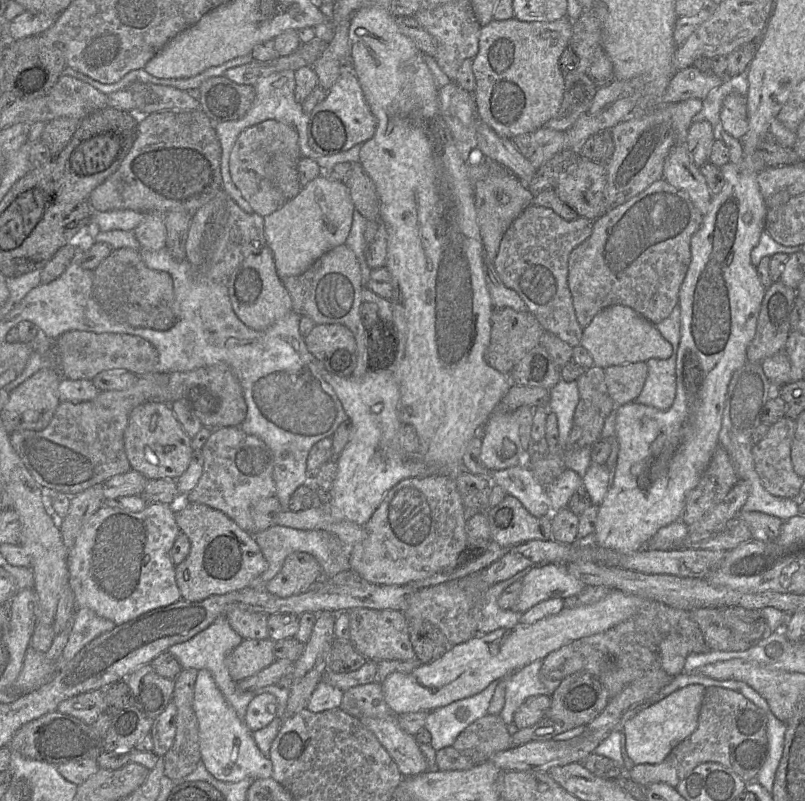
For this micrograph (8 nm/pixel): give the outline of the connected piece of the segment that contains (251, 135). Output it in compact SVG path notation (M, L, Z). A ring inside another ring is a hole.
M265 120L244 129L233 145L229 158L231 178L253 211L262 217L279 210L290 200L275 185L275 177L280 168L297 167L302 157L298 138L298 132L292 125Z

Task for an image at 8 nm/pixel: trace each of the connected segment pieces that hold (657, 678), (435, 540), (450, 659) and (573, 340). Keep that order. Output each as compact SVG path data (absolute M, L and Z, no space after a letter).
M647 672L644 676L628 684L619 694L610 698L606 708L588 725L584 731L569 740L547 740L529 742L527 744L512 747L510 749L493 754L491 761L499 770L503 771L543 771L547 772L556 766L565 766L574 762L583 762L590 754L596 753L598 745L612 732L622 731L626 722L637 715L645 704L658 692L670 684L676 676L670 676L666 672Z
M445 474L405 478L384 496L363 526L366 537L349 554L349 567L367 582L408 585L453 567L467 549L466 518L453 478Z
M611 589L606 596L592 604L568 605L562 611L532 624L518 623L510 628L501 628L491 633L476 636L464 643L451 646L440 658L422 664L409 673L391 673L381 683L384 698L396 715L419 711L432 711L452 702L480 693L493 681L508 677L535 660L543 660L549 653L574 640L607 631L634 616L648 599Z
M531 204L513 221L503 235L493 265L502 283L514 290L526 305L527 311L536 317L545 332L559 337L571 347L580 345L583 329L579 325L568 286L568 258L573 249L590 237L593 223L578 217L567 221L553 210Z

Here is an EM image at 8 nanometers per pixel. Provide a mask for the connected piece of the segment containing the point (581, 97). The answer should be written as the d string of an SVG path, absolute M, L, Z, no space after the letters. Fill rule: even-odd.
M587 73L564 75L564 96L558 113L546 123L546 127L566 132L591 106L597 87Z

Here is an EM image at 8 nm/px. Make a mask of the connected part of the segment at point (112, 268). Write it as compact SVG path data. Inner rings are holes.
M130 248L112 250L94 270L93 296L108 315L133 327L165 331L172 328L178 320L171 276L166 272L148 268L139 252Z

